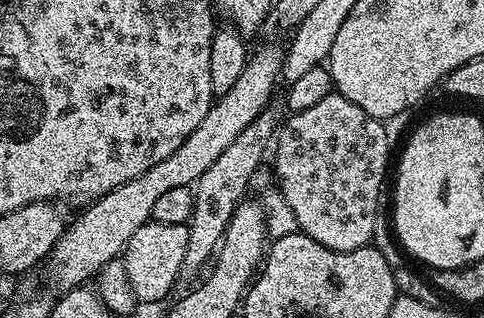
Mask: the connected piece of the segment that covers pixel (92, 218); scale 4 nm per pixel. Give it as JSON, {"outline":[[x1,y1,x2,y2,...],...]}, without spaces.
{"outline":[[267,43,264,49,259,49,250,56,245,71,241,71,241,76,233,87,229,87,227,93,220,93,214,98,210,111,201,119,197,131,169,155,169,159,161,159,145,175,137,175,137,179,129,179,129,183,121,183,121,187,113,187,103,197,90,202,87,209,76,221,72,220,64,229,61,239,51,250,49,266,51,265,51,277,55,280,54,288,59,291,78,289,84,283,94,278,103,270,105,263,116,260,126,249,129,239,133,239,133,234,137,232,137,227,141,227,147,221,152,220,151,212,153,203,169,191,169,187,194,186,196,181,209,171,209,167,217,155,257,119,261,110,266,109,272,102,271,91,275,83,279,83,283,71,284,50,279,49,275,43]]}

